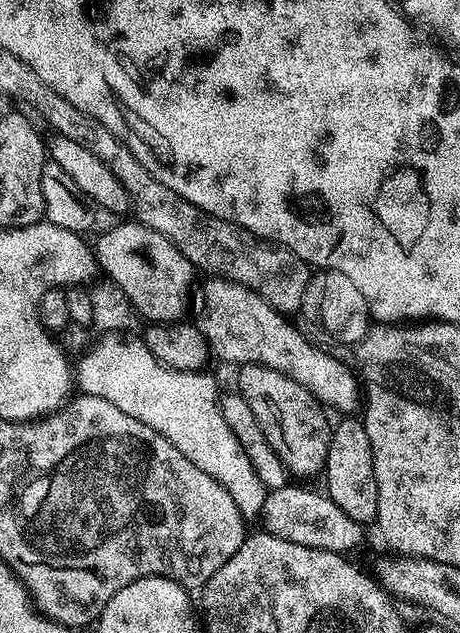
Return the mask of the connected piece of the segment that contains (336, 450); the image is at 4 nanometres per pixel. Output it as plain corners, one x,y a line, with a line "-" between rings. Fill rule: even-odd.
348,415
340,419
340,422
335,422
324,467
322,481
328,484
326,492
329,499
338,503
338,507
342,507
342,511
346,511
346,515
350,515
350,519
359,525
371,526
378,515
378,483
374,479
370,435
366,435
363,420

